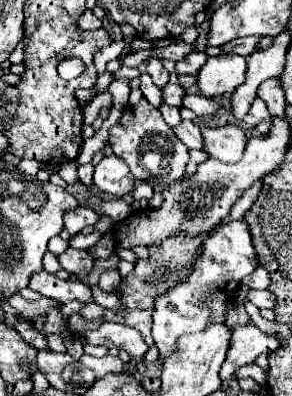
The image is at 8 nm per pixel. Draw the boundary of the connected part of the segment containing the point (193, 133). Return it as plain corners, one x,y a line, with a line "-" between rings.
182,120
182,122
174,128
174,134
176,134
188,148
202,150
202,134
200,134
200,128
198,128
194,122

